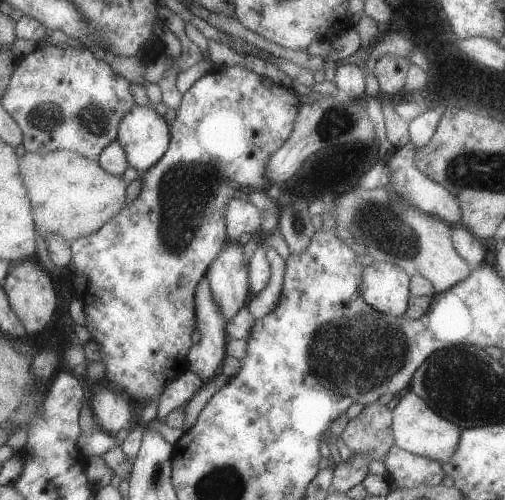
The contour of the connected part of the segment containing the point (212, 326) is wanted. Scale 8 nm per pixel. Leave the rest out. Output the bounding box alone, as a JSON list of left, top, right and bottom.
[186,276,228,382]

